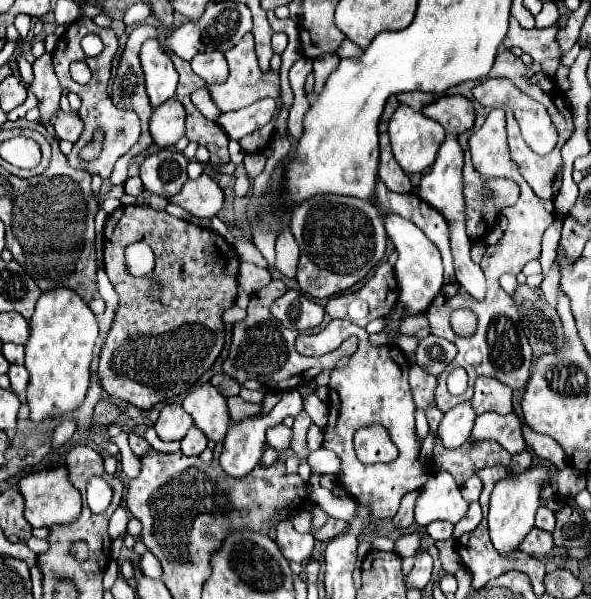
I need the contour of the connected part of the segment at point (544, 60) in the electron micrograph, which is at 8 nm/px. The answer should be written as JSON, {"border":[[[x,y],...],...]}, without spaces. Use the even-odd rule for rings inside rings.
{"border":[[[516,19],[510,21],[508,37],[504,39],[504,47],[520,47],[524,53],[532,55],[536,63],[544,69],[548,77],[554,77],[554,65],[560,63],[560,45],[556,41],[558,25],[552,25],[548,29],[522,29]]]}

